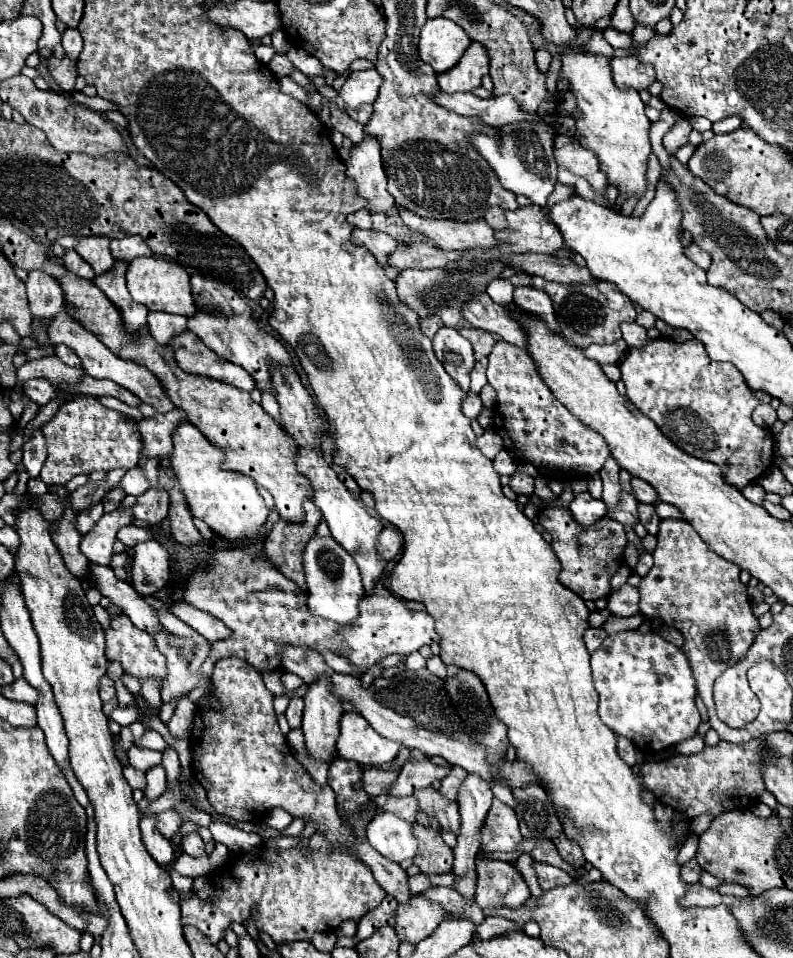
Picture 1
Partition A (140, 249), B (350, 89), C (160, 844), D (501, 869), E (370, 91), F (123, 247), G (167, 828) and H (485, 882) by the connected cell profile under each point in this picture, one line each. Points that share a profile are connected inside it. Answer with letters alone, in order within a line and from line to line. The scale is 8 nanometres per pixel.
A F
B E
C
D H
G

